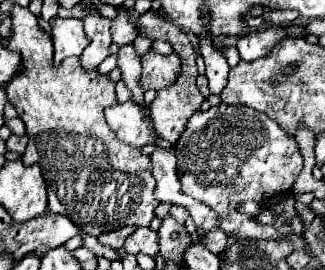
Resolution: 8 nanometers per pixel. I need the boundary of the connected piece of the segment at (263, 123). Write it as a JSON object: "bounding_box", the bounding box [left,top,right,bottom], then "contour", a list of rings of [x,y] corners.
{"bounding_box":[172,105,302,219],"contour":[[[216,105],[208,111],[196,111],[172,151],[178,159],[182,193],[206,203],[218,219],[234,213],[240,207],[238,201],[268,201],[290,191],[302,171],[296,141],[282,133],[266,113],[242,105]]]}

